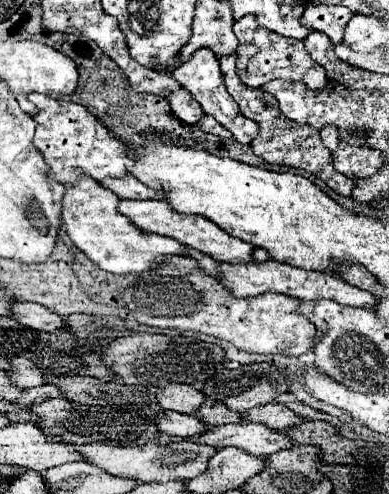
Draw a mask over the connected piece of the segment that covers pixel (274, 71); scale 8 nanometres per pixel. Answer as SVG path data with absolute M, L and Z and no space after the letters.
M245 16L241 20L235 22L233 26L235 36L239 38L239 48L237 48L237 74L241 76L241 80L251 86L251 88L259 88L271 80L283 78L283 80L299 80L307 86L307 90L317 90L327 86L327 76L323 66L315 64L315 60L311 60L311 56L305 52L303 42L299 40L291 40L287 36L279 36L263 26L255 28L255 18Z

